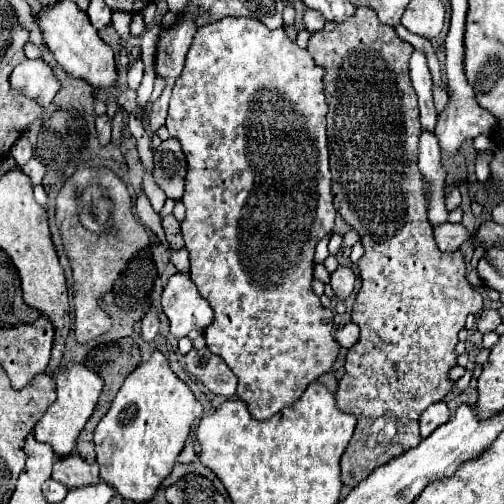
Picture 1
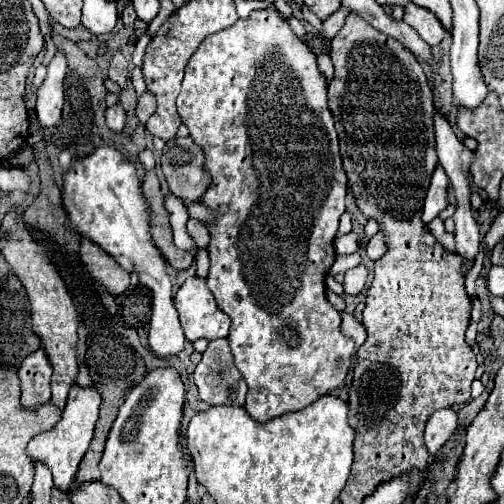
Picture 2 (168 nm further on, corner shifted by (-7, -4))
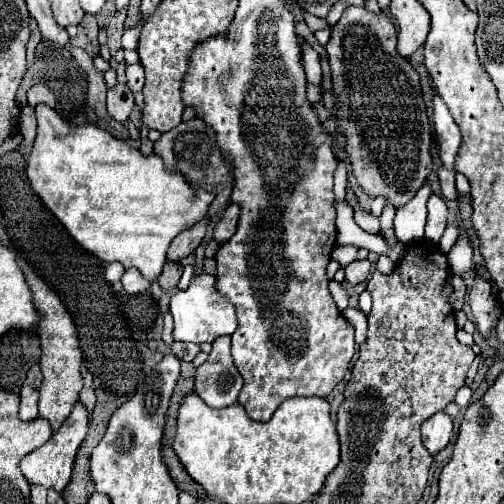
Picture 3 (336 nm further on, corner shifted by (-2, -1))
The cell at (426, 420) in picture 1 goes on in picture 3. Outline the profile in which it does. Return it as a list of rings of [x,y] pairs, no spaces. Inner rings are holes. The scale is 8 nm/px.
[[[444,411],[432,415],[422,423],[422,441],[432,455],[442,451],[450,443],[450,437],[452,437],[452,419]]]

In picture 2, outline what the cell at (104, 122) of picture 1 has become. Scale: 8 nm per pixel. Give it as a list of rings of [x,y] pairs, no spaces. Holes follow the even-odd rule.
[[[115,104],[115,106],[109,106],[107,112],[105,112],[105,118],[107,118],[107,126],[115,132],[121,132],[123,126],[125,126],[125,110],[121,104]]]

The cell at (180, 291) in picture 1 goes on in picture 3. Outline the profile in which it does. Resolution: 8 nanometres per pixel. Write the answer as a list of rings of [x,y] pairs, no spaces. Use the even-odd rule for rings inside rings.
[[[200,273],[194,275],[186,289],[178,289],[170,299],[170,313],[174,317],[174,341],[192,341],[192,343],[212,343],[216,337],[232,335],[236,329],[236,313],[228,299],[220,297],[214,289],[214,277]]]

